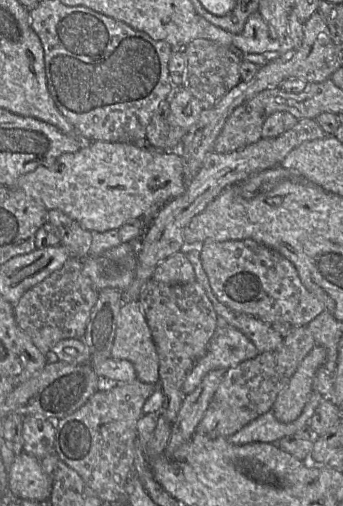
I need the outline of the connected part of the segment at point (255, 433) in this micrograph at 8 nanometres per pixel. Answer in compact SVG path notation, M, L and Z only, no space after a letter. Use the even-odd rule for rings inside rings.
M313 391L301 415L293 422L282 423L278 421L271 409L226 439L228 442L236 445L254 442L278 445L282 438L295 434L298 431L309 429L310 420L322 399L323 396L319 392Z

